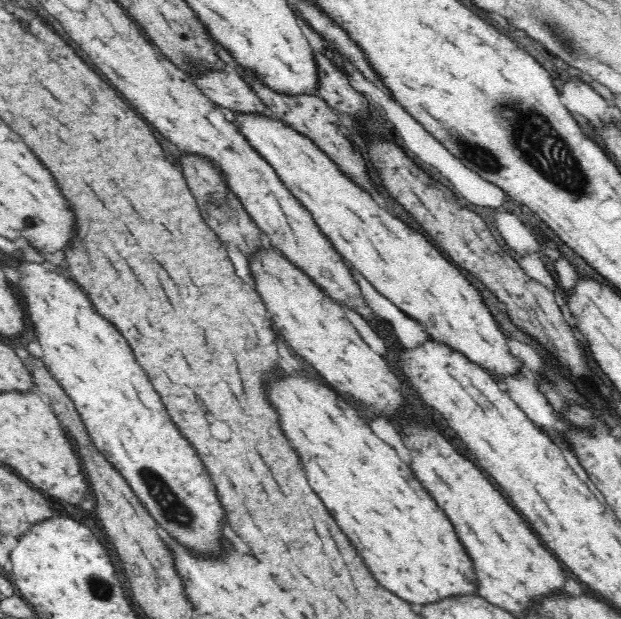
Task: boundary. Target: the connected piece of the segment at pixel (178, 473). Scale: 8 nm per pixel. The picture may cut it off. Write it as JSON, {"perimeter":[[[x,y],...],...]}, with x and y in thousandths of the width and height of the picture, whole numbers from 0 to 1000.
{"perimeter":[[[39,418],[26,435],[35,444],[26,464],[68,557],[69,585],[121,651],[155,724],[206,774],[242,832],[275,868],[317,890],[322,884],[348,884],[354,835],[361,835],[348,790],[329,767],[329,751],[316,742],[309,722],[277,690],[258,641],[219,586],[203,548],[151,502],[145,480],[119,451],[106,451],[90,438],[93,428]]]}

